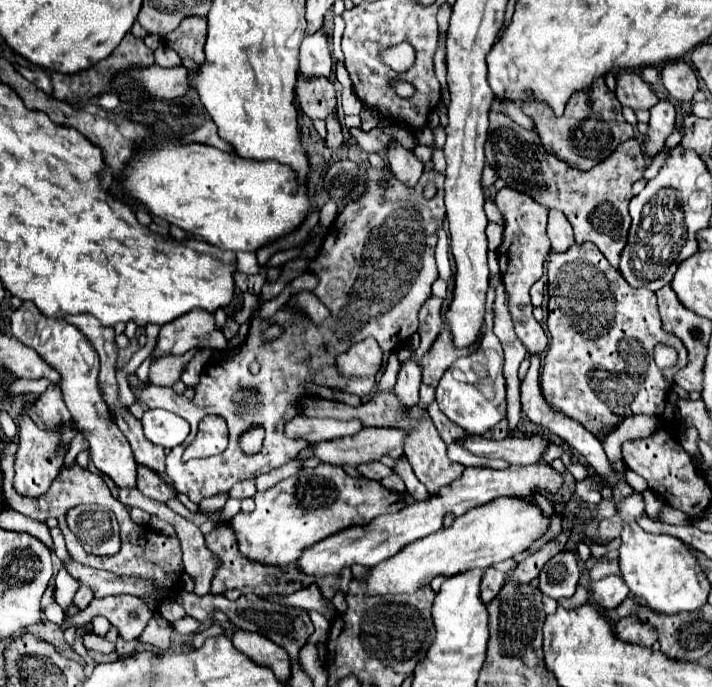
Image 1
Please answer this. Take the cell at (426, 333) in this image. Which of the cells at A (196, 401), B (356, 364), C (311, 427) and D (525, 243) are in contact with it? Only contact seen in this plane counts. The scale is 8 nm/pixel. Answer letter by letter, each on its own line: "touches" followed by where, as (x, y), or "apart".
A: touches (418, 313)
B: apart
C: apart
D: apart

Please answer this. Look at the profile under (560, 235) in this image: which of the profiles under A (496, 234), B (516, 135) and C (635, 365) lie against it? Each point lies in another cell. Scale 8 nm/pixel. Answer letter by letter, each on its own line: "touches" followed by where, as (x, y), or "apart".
A: apart
B: touches (568, 221)
C: touches (565, 250)

